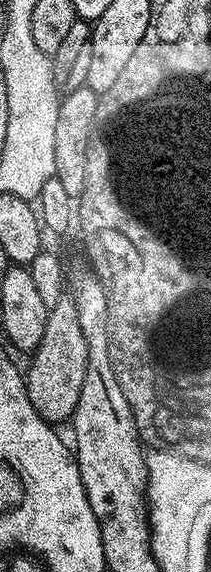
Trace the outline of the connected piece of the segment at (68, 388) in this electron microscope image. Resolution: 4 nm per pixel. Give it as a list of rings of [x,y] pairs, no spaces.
[[[65,296],[48,309],[45,336],[41,336],[41,344],[37,344],[30,358],[31,367],[25,370],[25,381],[33,408],[49,423],[66,423],[75,415],[87,367],[85,336],[81,333],[81,320],[77,320],[74,298]]]

